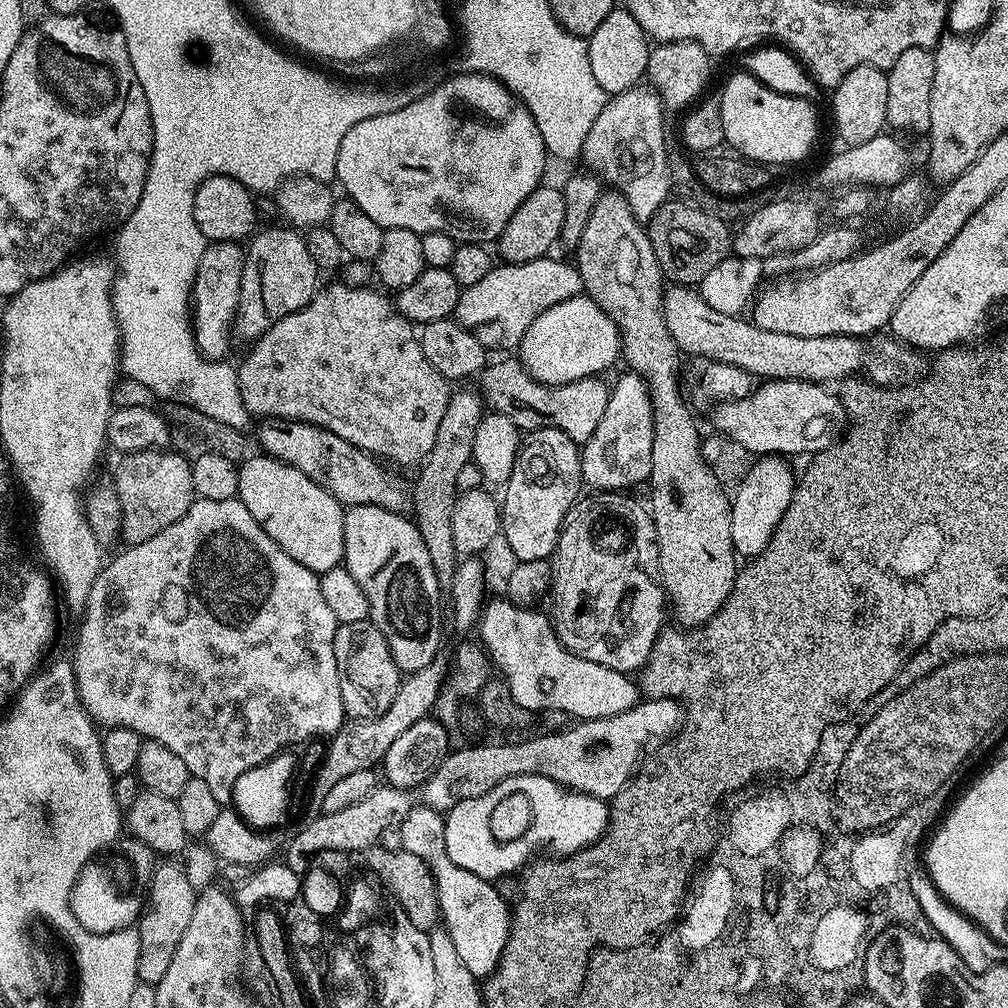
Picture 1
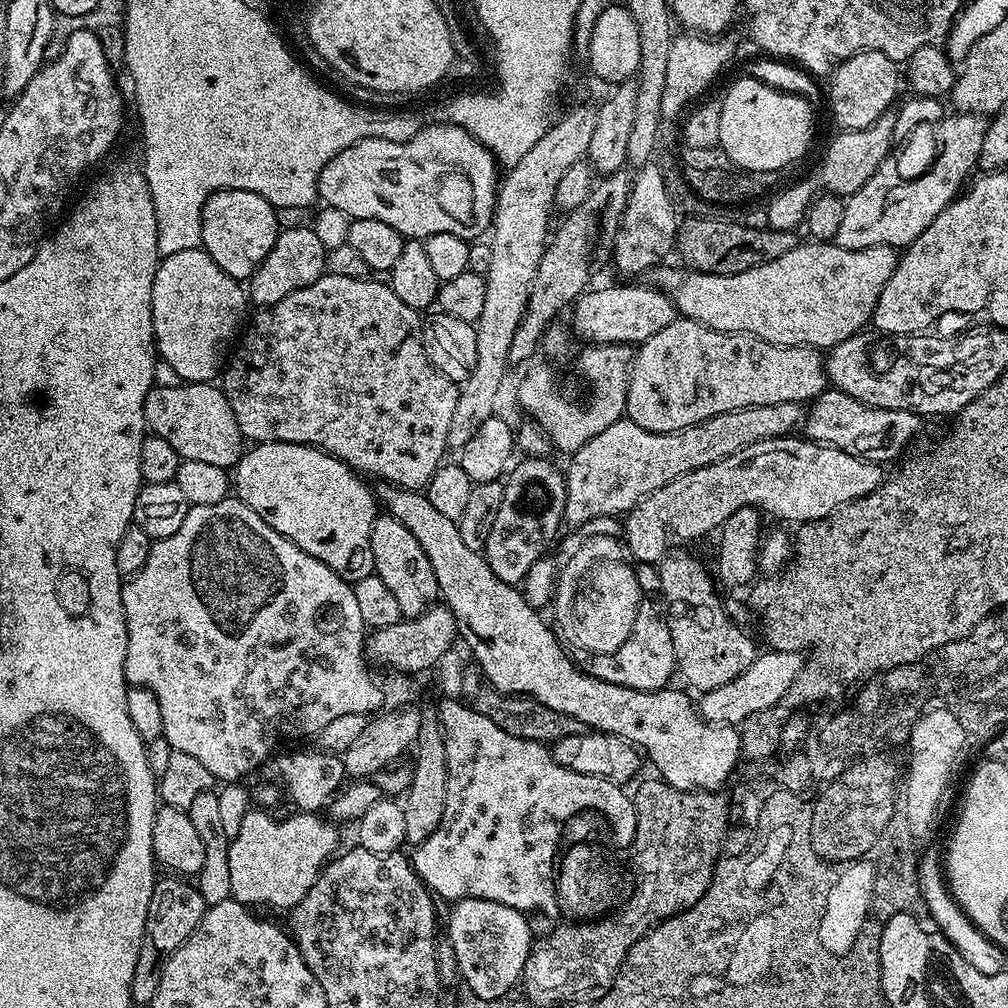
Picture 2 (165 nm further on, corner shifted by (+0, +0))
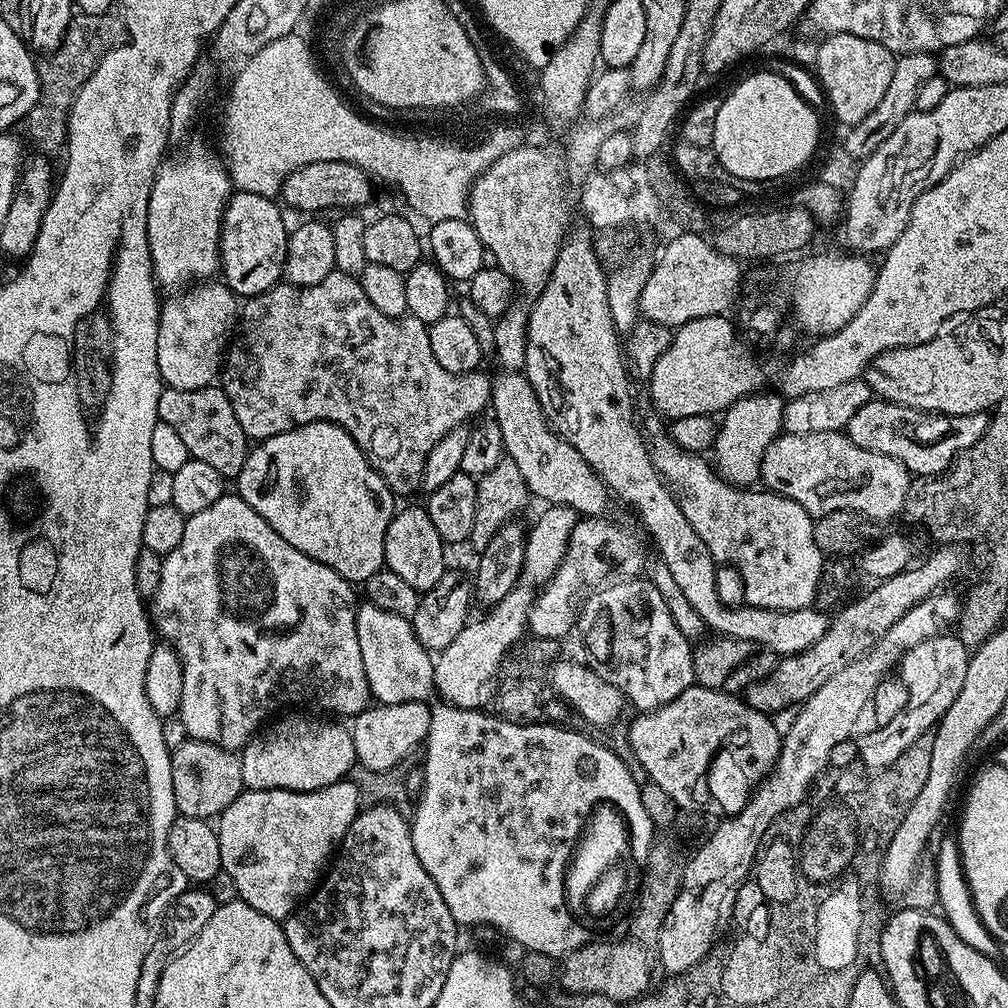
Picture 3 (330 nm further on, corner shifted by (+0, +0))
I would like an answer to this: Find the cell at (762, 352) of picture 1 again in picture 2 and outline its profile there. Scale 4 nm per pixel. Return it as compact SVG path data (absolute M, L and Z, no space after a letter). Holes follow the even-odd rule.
M861 330L856 335L846 338L845 341L838 342L826 352L826 371L831 387L838 392L850 394L850 398L854 398L863 404L869 404L875 408L892 408L895 412L915 412L921 418L927 416L944 416L947 412L951 414L959 414L966 405L974 398L978 398L978 394L982 394L987 390L999 376L1006 371L1006 364L1000 357L1000 348L996 345L996 340L990 333L984 332L981 336L960 336L957 340L943 340L940 336L928 336L932 334L913 334L910 336L889 336L885 333L875 330Z

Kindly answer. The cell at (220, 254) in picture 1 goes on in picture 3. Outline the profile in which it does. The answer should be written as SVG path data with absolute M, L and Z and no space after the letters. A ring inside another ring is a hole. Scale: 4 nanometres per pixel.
M196 282L187 290L169 296L172 297L169 300L167 297L163 301L160 309L160 321L158 322L158 370L160 371L160 379L164 381L167 387L178 390L207 388L221 375L222 357L229 347L230 333L238 320L238 297L223 282Z

